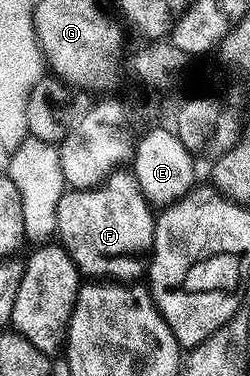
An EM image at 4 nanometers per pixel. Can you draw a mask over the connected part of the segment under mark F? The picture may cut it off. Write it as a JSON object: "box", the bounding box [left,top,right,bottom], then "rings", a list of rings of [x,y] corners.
{"box":[56,169,154,284],"rings":[[[118,169],[97,187],[65,190],[59,197],[56,238],[82,276],[132,284],[149,270],[154,222],[154,208],[143,197],[132,170]]]}

